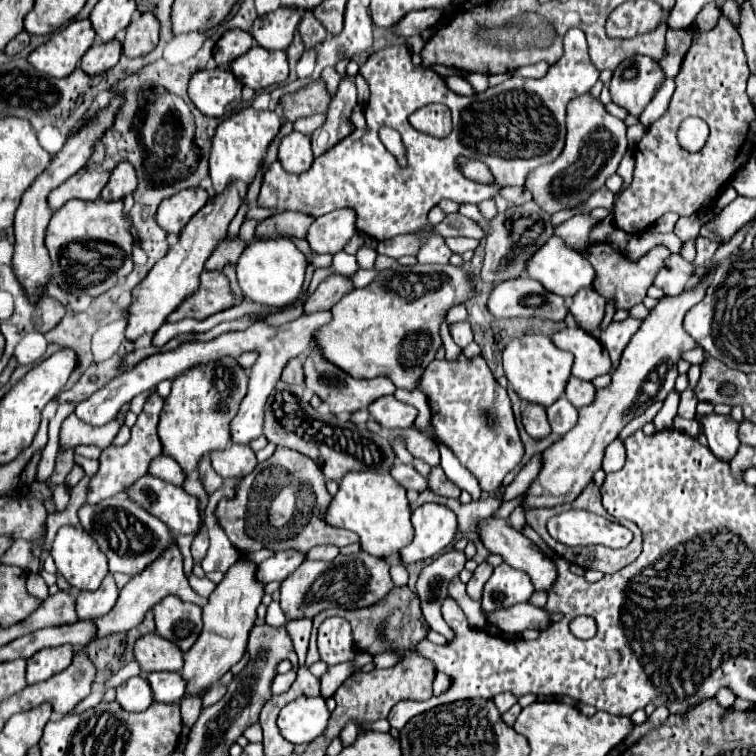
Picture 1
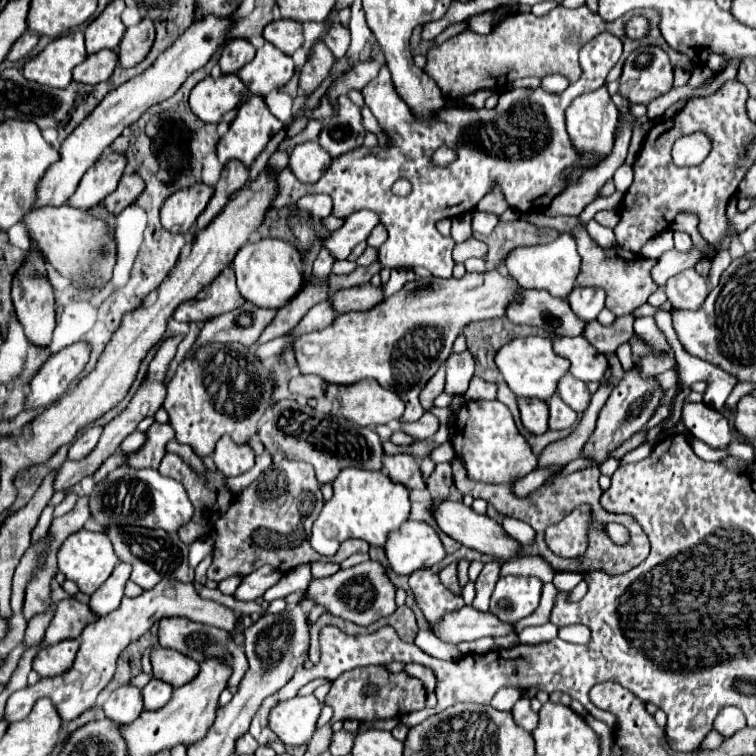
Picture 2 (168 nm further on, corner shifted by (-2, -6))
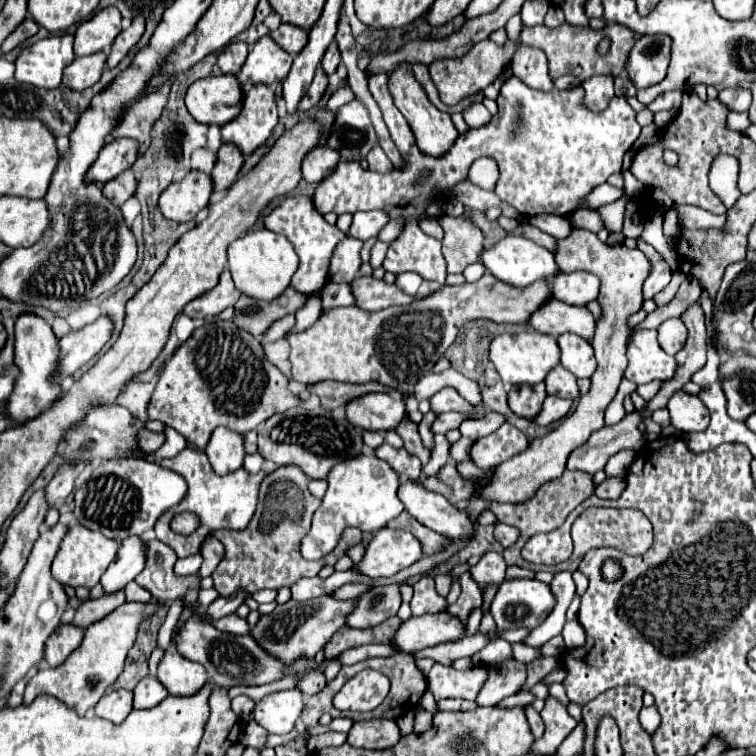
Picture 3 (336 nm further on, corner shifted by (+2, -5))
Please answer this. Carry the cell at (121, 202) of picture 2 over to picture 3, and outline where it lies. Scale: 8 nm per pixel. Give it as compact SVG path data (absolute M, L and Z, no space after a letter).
M130 169L124 171L124 173L120 173L118 177L110 179L108 183L104 183L104 185L102 185L102 191L104 191L104 195L106 195L114 205L122 207L122 203L124 203L126 199L130 199L130 197L134 195L134 191L136 191L134 173L132 173Z

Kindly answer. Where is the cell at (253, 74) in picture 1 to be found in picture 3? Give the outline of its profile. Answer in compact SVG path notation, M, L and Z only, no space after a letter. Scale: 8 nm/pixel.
M270 35L258 39L248 53L248 59L238 75L240 83L264 83L274 85L280 83L292 67L292 55L286 53L280 45L274 43Z

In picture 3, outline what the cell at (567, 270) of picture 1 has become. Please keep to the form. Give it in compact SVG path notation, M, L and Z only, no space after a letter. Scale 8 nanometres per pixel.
M506 235L504 241L498 241L494 247L484 249L480 253L480 261L496 279L500 279L508 285L514 285L514 287L526 287L526 285L534 283L536 279L552 279L558 273L554 255L548 249L544 249L520 235Z

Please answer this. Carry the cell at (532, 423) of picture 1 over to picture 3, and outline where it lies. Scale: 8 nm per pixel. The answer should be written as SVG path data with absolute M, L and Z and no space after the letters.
M538 383L536 387L510 387L508 391L508 405L518 417L534 419L540 411L540 405L546 399L544 383Z

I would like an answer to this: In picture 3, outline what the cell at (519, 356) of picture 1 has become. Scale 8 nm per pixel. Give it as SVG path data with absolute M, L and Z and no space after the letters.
M522 331L522 333L502 333L496 335L490 343L490 361L500 373L502 381L508 385L536 385L544 381L546 373L560 363L560 351L554 337L538 333L538 331Z

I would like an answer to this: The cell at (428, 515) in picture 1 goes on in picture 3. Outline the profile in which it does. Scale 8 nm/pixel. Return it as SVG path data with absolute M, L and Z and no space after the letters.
M380 529L374 533L370 543L364 549L360 563L354 563L352 569L370 577L392 577L408 565L416 563L422 557L422 547L418 539L402 529Z

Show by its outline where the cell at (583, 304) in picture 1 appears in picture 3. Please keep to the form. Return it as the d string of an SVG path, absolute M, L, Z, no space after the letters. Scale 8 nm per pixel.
M558 273L552 279L552 293L568 305L586 305L598 297L600 281L592 273Z

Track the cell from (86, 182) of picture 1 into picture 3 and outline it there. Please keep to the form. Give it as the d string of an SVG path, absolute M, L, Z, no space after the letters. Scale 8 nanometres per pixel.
M112 139L108 141L98 159L92 163L92 167L86 173L88 181L94 181L98 185L114 179L116 175L120 175L122 171L130 169L138 157L138 149L140 143L136 143L136 139Z

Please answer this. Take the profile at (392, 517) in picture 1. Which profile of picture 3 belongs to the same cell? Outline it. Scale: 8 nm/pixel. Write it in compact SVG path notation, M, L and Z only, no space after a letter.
M358 455L356 459L338 463L332 467L326 481L328 489L322 498L322 507L314 513L310 533L302 539L302 555L306 559L320 559L330 553L344 527L358 527L360 531L376 533L404 511L404 505L396 495L400 477L392 471L392 467L388 467L388 463L374 455Z

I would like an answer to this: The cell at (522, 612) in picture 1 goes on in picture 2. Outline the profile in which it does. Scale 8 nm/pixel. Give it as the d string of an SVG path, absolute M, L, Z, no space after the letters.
M464 606L456 612L444 616L442 622L432 626L434 634L450 644L458 644L464 640L478 640L484 636L508 636L514 634L512 624L502 624L490 612L474 610L472 606Z

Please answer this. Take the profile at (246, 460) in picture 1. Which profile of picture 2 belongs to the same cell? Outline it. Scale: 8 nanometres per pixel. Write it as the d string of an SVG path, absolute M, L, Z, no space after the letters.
M224 436L216 444L212 460L224 476L238 476L254 466L254 452L250 446L234 444L228 436Z

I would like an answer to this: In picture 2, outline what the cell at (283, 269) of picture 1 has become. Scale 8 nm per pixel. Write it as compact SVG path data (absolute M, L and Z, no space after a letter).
M262 238L258 242L244 244L234 262L232 268L236 270L238 278L238 290L240 294L256 304L258 308L272 308L278 310L286 306L304 286L304 264L302 254L288 242L276 240L276 238Z

